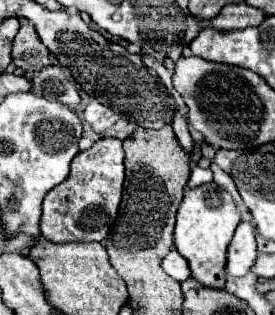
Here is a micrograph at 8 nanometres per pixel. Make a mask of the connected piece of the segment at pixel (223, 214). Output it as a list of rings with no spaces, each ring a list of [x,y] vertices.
[[[206,183],[194,189],[186,189],[176,215],[174,229],[174,247],[188,261],[192,279],[202,287],[224,289],[226,285],[226,249],[232,241],[234,229],[240,223],[240,211],[234,205],[234,199],[228,191],[216,183]]]

